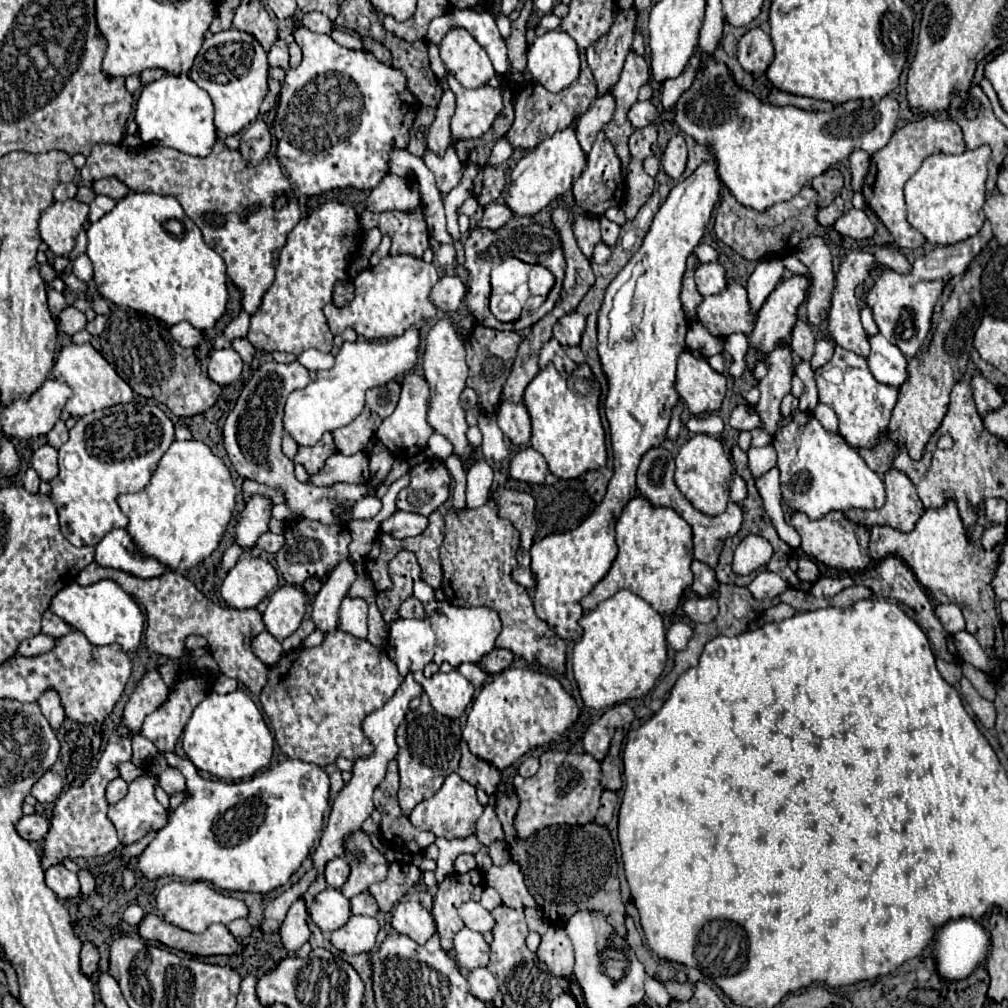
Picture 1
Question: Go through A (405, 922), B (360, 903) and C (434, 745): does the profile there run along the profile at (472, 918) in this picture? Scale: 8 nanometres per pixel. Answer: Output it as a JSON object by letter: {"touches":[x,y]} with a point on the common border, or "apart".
{"A":"apart","B":"apart","C":"apart"}

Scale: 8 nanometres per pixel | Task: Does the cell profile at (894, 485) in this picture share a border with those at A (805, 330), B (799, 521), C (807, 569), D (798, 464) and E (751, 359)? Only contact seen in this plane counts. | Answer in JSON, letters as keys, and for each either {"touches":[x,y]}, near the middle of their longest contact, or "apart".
{"A":"apart","B":{"touches":[855,521]},"C":"apart","D":{"touches":[872,508]},"E":"apart"}

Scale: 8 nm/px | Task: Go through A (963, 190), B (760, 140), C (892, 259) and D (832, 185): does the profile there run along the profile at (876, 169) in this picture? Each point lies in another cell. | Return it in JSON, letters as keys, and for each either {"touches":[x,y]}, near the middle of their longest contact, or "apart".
{"A":{"touches":[910,177]},"B":{"touches":[886,144]},"C":{"touches":[898,247]},"D":"apart"}

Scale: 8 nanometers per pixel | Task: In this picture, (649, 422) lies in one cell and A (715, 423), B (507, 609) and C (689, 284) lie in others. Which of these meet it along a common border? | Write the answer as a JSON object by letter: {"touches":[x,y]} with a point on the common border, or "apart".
{"A":"apart","B":{"touches":[544,620]},"C":{"touches":[681,287]}}

